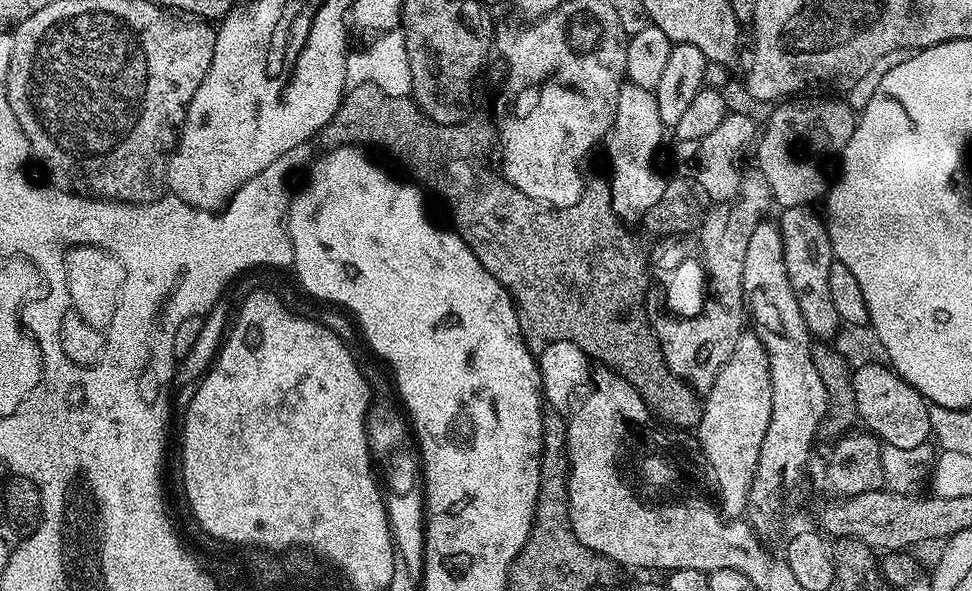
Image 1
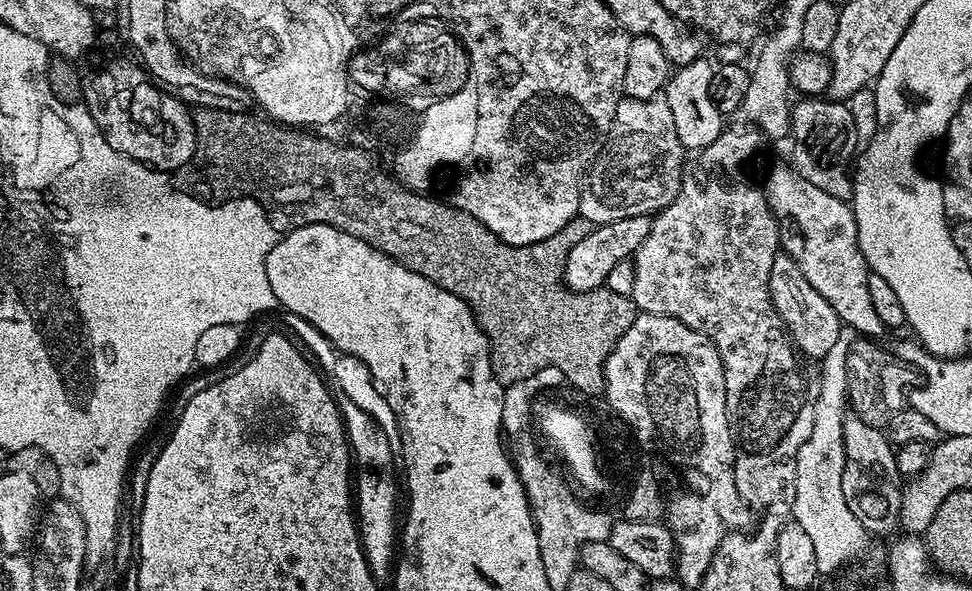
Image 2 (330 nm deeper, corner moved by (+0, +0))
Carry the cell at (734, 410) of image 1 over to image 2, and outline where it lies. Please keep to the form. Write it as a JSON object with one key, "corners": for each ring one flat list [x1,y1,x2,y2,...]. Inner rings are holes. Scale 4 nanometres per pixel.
{"corners":[[783,250,777,252,774,266,770,266,768,289,772,304,778,310,784,327,788,329,793,344,805,357,813,356,816,362,823,360,826,350,831,350,834,342,838,342,842,336,840,319,838,314,834,314,834,306,830,306,830,302,826,302,826,298,822,298,814,286,810,286,798,262,794,262,794,258,787,256]]}

